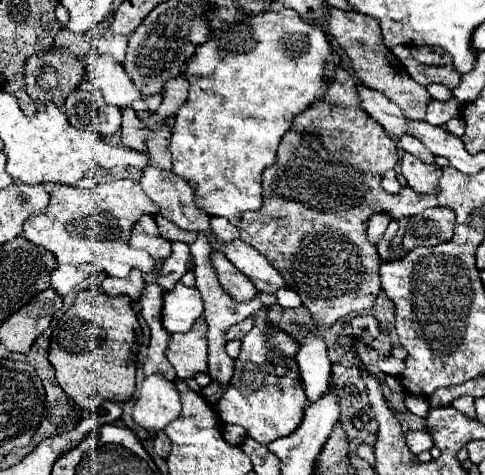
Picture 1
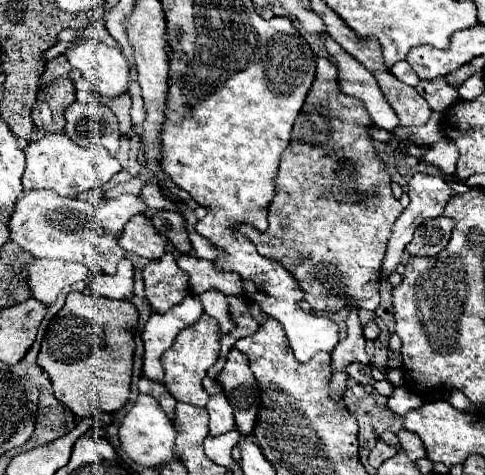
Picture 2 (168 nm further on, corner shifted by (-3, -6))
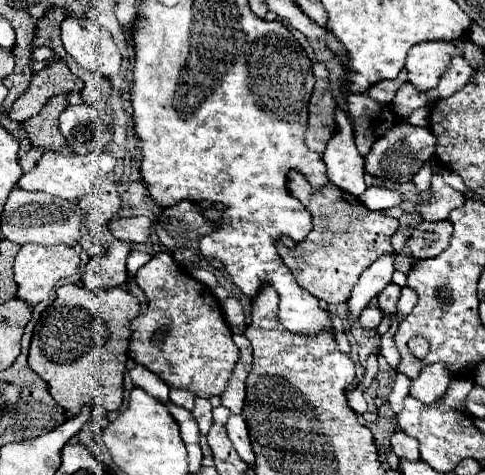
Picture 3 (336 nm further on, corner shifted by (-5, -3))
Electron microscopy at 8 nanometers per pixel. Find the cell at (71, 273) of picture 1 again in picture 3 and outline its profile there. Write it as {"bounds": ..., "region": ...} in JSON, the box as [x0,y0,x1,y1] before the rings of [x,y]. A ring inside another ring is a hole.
{"bounds":[14,244,80,306],"region":[[[24,244],[14,260],[14,280],[18,284],[18,298],[28,302],[30,306],[46,300],[62,278],[68,278],[78,272],[78,266],[80,266],[80,256],[72,248],[66,248],[62,244],[52,248],[38,244]]]}

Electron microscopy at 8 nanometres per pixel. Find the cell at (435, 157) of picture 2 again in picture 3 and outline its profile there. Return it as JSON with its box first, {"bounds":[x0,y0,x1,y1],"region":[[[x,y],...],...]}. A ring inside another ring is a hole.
{"bounds":[414,160,438,192],"region":[[[428,160],[428,162],[420,168],[420,172],[414,176],[414,184],[416,184],[416,188],[418,188],[420,192],[430,186],[430,180],[432,180],[436,168],[438,168],[438,164],[436,164],[434,160]]]}

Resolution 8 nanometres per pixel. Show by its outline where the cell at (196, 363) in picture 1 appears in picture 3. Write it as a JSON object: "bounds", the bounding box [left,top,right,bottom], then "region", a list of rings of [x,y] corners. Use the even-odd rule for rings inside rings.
{"bounds":[170,388,198,410],"region":[[[172,388],[172,390],[170,390],[170,400],[172,400],[174,404],[186,408],[186,410],[192,410],[192,408],[194,408],[194,400],[196,400],[196,398],[198,398],[198,396],[194,396],[194,392],[186,392],[184,388]]]}

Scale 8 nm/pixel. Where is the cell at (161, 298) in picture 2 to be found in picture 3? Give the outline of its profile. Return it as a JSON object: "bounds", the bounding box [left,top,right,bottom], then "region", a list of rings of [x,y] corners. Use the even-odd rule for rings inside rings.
{"bounds":[128,252,238,398],"region":[[[168,252],[154,254],[152,260],[138,270],[136,284],[146,292],[148,312],[140,314],[132,322],[132,342],[130,342],[130,352],[128,352],[130,358],[144,364],[146,368],[156,372],[158,376],[162,376],[168,382],[168,386],[192,390],[202,398],[220,396],[222,390],[226,388],[226,382],[228,382],[228,378],[230,378],[230,374],[234,370],[236,360],[238,360],[238,348],[232,342],[232,332],[224,322],[220,302],[214,300],[216,296],[212,296],[212,292],[204,284],[196,282],[188,274],[188,270],[182,268]],[[162,326],[168,326],[170,332],[166,334],[166,338],[162,342],[154,342],[152,336]]]}

